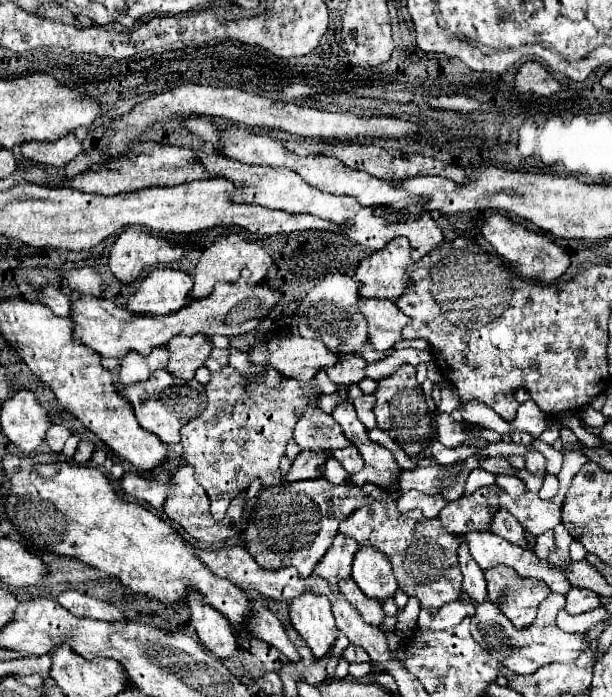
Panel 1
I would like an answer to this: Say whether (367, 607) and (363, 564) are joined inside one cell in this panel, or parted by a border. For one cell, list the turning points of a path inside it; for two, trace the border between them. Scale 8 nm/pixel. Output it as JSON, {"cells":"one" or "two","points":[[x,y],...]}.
{"cells":"two","points":[[352,577],[365,596],[374,598],[382,605]]}

